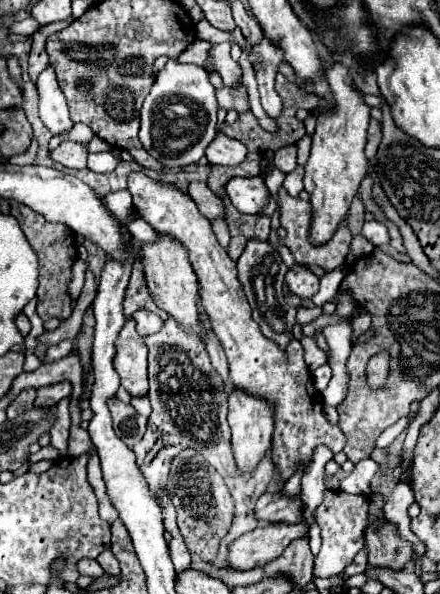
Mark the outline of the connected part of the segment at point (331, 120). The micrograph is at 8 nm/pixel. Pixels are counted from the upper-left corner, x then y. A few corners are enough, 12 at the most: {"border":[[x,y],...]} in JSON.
{"border":[[340,63],[336,115],[318,115],[304,189],[326,245],[368,173],[370,107]]}

